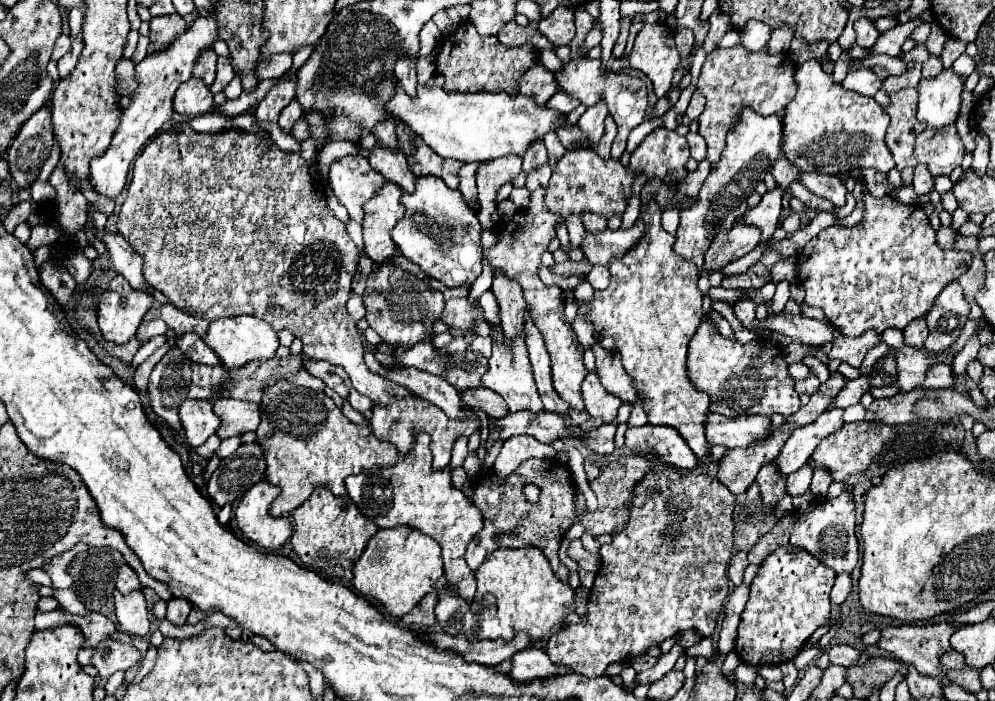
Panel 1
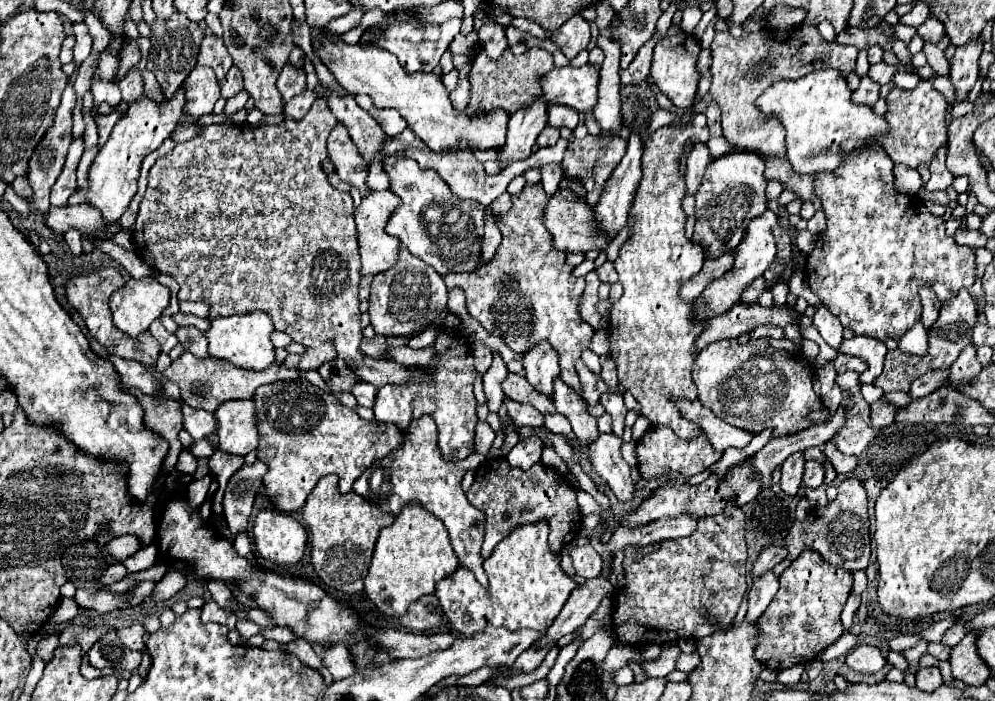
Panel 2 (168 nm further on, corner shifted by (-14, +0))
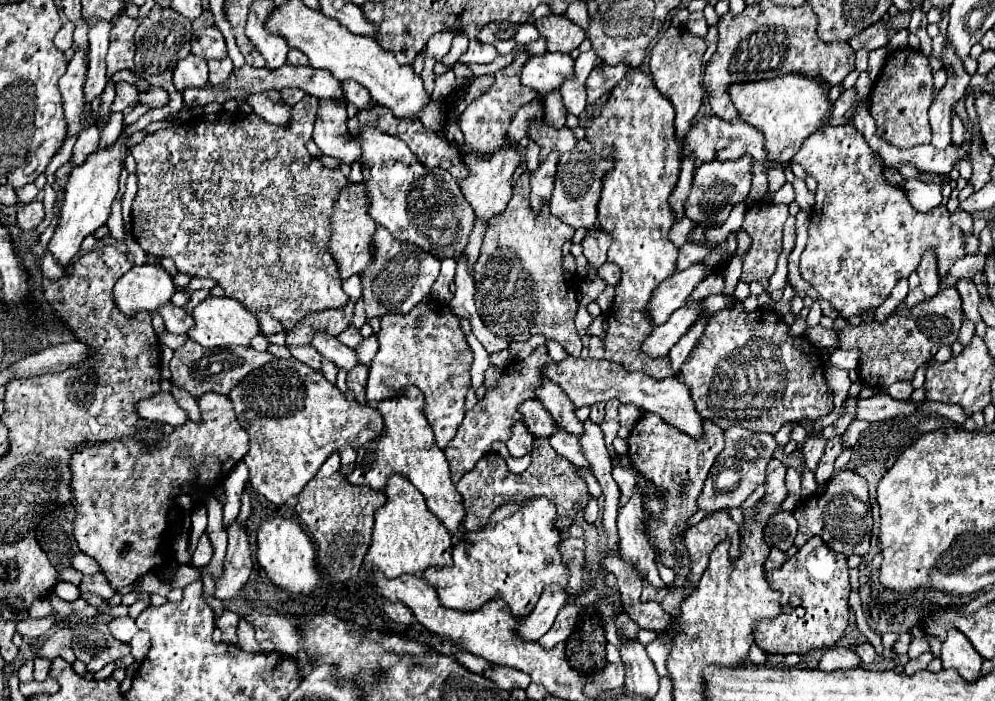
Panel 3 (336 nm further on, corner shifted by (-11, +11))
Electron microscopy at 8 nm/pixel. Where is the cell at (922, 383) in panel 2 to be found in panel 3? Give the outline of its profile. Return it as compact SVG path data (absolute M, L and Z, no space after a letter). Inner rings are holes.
M895 382L895 386L885 388L885 394L889 394L895 400L907 400L913 394L911 382Z

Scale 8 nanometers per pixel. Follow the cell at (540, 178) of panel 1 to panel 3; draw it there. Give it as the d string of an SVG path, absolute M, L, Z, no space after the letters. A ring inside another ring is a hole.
M563 126L563 128L559 128L559 130L557 130L555 142L557 142L557 150L559 150L559 152L567 152L567 150L571 150L571 148L575 146L577 138L573 136L571 128L565 128L565 126Z

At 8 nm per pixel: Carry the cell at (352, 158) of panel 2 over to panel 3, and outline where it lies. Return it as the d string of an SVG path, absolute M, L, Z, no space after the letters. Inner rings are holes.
M319 100L313 142L325 156L337 158L345 164L353 164L361 156L357 140L347 140L347 114L343 102Z

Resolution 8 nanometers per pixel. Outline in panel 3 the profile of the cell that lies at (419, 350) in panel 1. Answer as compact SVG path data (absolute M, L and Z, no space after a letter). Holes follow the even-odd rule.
M349 324L349 326L339 334L339 340L345 342L345 346L351 346L351 348L357 348L357 346L363 342L359 330L357 330L355 326L351 326L351 324Z

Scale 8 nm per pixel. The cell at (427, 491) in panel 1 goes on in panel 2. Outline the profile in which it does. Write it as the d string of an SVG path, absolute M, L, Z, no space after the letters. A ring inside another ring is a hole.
M422 415L420 419L412 421L410 429L404 433L406 441L400 449L392 451L386 459L374 461L370 469L366 469L352 485L352 491L368 499L372 505L378 505L382 511L392 513L394 517L408 505L418 503L432 515L436 515L450 533L452 549L460 559L460 565L470 569L474 577L480 581L482 587L488 587L488 577L482 569L480 547L484 541L484 513L478 511L466 499L462 491L462 477L468 469L478 467L486 457L472 453L464 461L446 463L440 455L438 441L436 441L436 423L430 415Z

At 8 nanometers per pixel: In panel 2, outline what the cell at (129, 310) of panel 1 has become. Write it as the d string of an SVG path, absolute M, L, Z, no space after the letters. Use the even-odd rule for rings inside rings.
M130 279L110 297L114 325L130 337L148 331L150 323L162 315L168 303L170 291L158 281Z

